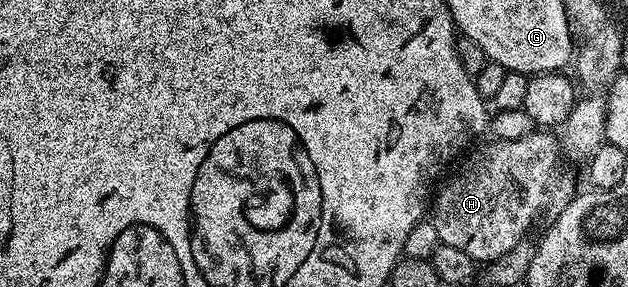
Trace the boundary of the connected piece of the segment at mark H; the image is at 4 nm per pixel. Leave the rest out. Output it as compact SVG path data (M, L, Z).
M533 130L527 136L515 140L494 138L486 152L479 152L466 164L461 175L447 179L437 189L432 200L432 221L439 241L445 247L468 254L468 258L476 262L498 260L513 252L523 243L522 235L537 222L538 216L545 212L550 212L551 217L559 216L576 195L572 185L554 184L558 180L558 153L558 141L546 130Z

